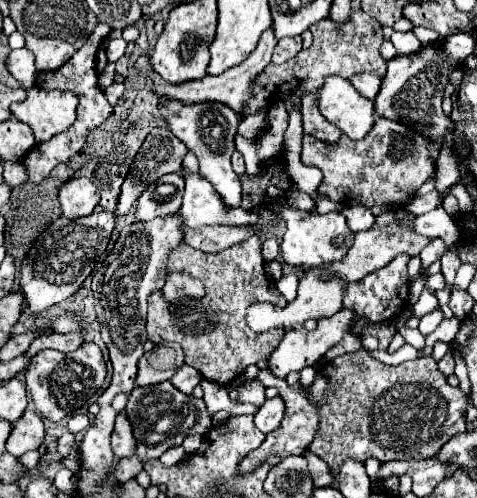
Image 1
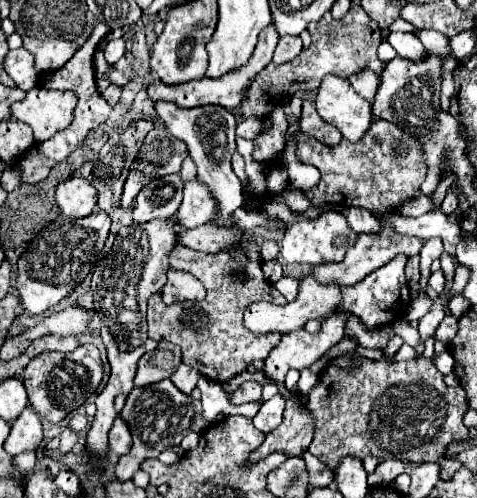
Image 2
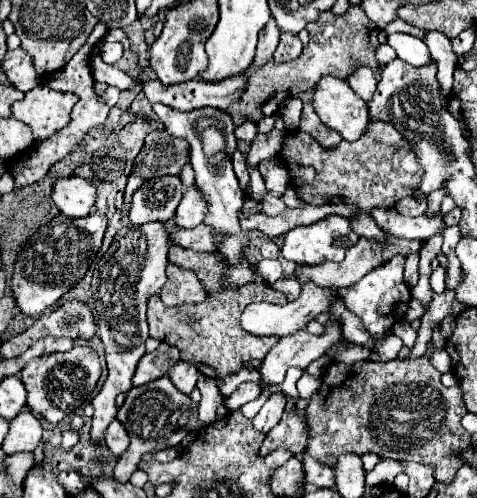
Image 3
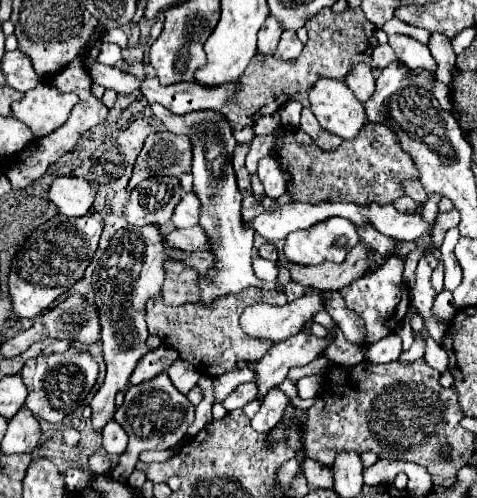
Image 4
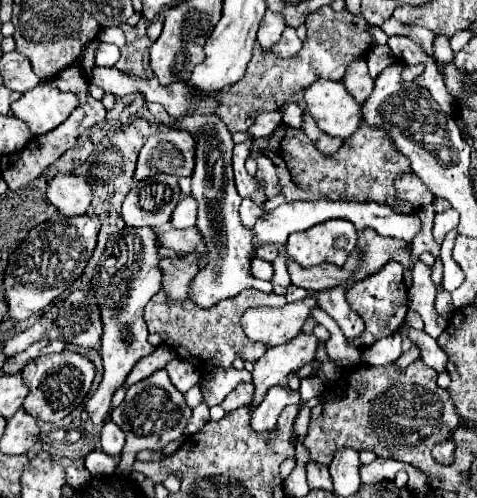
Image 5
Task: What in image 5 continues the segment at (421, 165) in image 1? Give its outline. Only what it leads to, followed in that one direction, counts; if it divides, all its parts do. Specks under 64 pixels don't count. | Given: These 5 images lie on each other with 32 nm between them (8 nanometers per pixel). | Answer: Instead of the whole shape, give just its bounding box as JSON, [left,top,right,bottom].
[270,124,410,202]

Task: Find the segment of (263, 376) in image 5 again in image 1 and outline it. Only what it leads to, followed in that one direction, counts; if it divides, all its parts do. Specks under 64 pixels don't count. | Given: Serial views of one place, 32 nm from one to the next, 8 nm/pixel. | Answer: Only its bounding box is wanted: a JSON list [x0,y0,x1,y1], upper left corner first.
[268,308,356,378]

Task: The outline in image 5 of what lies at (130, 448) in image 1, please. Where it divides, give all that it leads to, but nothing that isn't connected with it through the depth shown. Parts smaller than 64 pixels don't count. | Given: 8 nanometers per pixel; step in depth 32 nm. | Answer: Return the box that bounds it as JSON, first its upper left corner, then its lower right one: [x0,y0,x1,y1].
[102,422,126,456]

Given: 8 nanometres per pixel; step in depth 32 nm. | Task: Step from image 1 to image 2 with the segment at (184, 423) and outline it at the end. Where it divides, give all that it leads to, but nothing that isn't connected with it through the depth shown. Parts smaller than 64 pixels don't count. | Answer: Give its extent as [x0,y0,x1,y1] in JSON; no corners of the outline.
[116,380,210,482]

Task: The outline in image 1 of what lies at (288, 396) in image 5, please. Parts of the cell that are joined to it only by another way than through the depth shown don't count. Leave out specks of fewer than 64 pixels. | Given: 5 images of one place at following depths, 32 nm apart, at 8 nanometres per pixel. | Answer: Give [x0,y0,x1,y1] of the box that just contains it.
[254,396,284,434]

